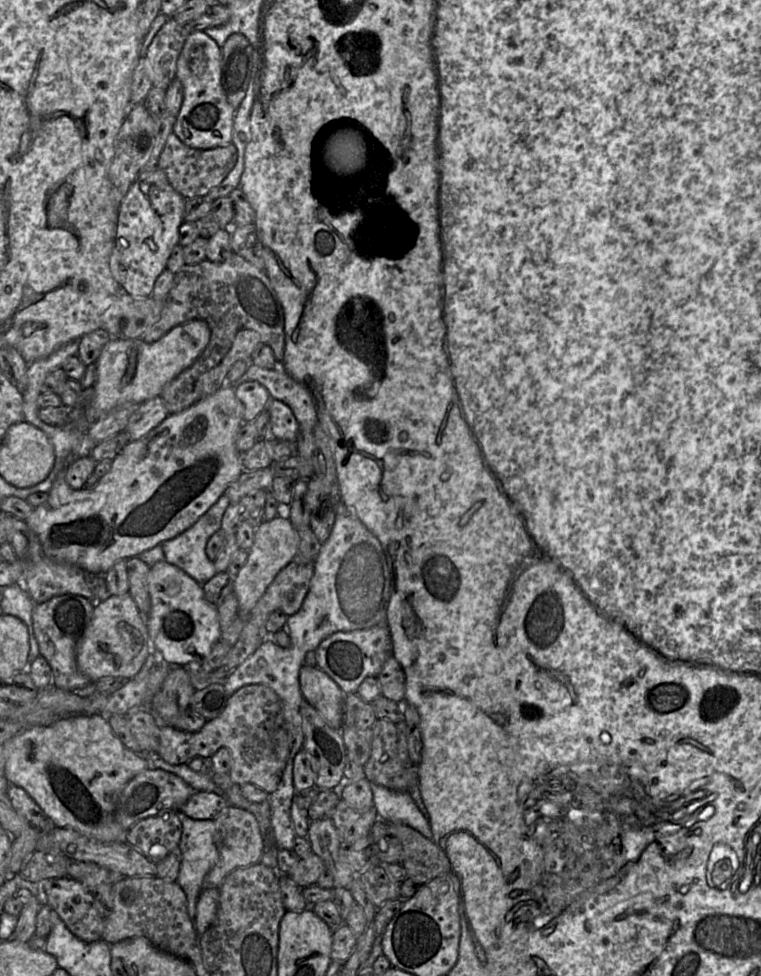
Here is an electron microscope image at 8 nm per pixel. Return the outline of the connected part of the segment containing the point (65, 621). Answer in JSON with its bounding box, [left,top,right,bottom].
[33,594,94,692]

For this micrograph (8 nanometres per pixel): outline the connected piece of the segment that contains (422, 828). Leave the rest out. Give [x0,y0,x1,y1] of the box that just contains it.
[370,782,433,840]

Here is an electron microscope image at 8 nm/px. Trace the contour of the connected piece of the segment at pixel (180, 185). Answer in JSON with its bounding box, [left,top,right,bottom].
[157,132,237,199]

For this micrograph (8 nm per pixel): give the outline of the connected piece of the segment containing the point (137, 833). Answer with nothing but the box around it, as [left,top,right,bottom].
[126,809,182,863]

